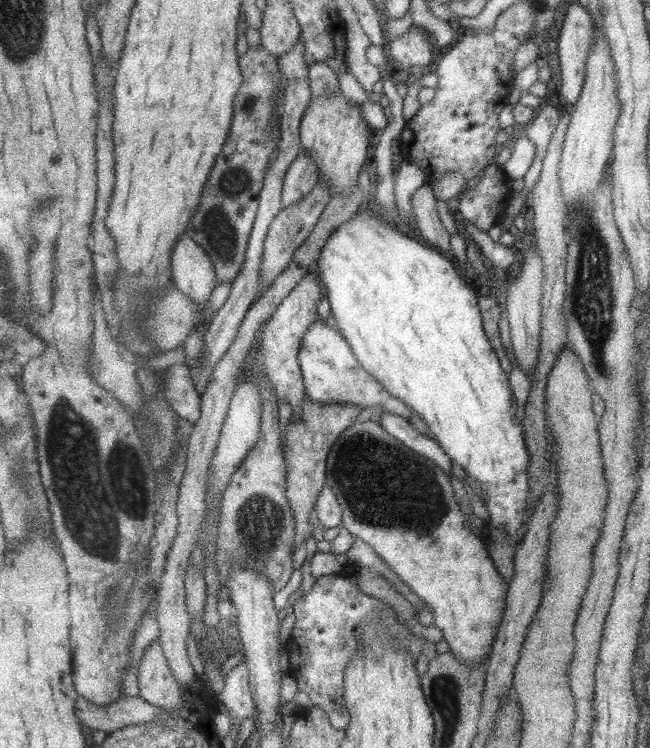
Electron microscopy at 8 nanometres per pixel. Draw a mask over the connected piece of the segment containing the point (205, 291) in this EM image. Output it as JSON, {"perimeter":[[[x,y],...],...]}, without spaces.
{"perimeter":[[[182,234],[172,250],[172,278],[175,286],[186,294],[194,304],[210,300],[216,288],[216,271],[203,246],[194,239]]]}

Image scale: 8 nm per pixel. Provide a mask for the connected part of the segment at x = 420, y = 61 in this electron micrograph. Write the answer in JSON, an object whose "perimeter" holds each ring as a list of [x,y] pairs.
{"perimeter":[[[412,25],[402,36],[389,41],[391,63],[405,73],[413,66],[429,68],[436,53],[432,34],[418,25]]]}

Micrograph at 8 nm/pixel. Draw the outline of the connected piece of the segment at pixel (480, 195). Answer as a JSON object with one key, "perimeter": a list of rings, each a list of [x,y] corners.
{"perimeter":[[[496,161],[488,165],[480,173],[480,182],[457,200],[462,218],[484,232],[500,225],[512,197],[509,181]]]}

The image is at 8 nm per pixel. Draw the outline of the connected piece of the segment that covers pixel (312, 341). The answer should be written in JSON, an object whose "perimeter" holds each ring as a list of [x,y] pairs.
{"perimeter":[[[318,318],[308,328],[308,332],[302,336],[302,344],[300,344],[300,352],[298,352],[298,363],[300,363],[306,395],[316,405],[353,405],[360,409],[369,408],[372,411],[375,408],[381,408],[381,413],[398,414],[404,419],[411,418],[412,412],[404,405],[404,402],[389,394],[384,386],[372,374],[368,374],[368,371],[358,362],[348,341],[331,321]]]}

